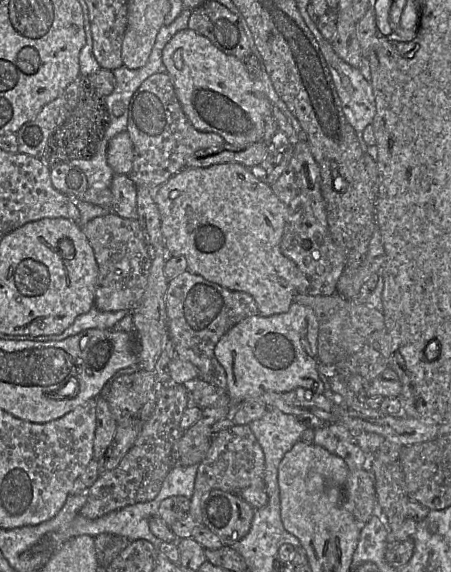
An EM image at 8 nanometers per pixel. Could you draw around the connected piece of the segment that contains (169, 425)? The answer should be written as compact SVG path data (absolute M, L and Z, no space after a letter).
M188 385L161 386L154 411L144 422L133 446L115 468L101 473L88 489L87 501L80 510L82 516L95 519L128 505L151 500L159 493L167 474L178 464L178 444L184 434L180 422L190 404Z

